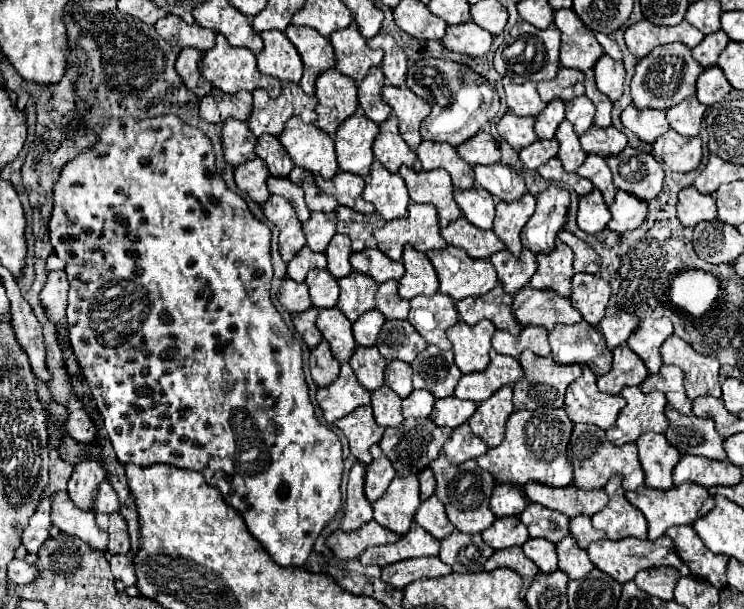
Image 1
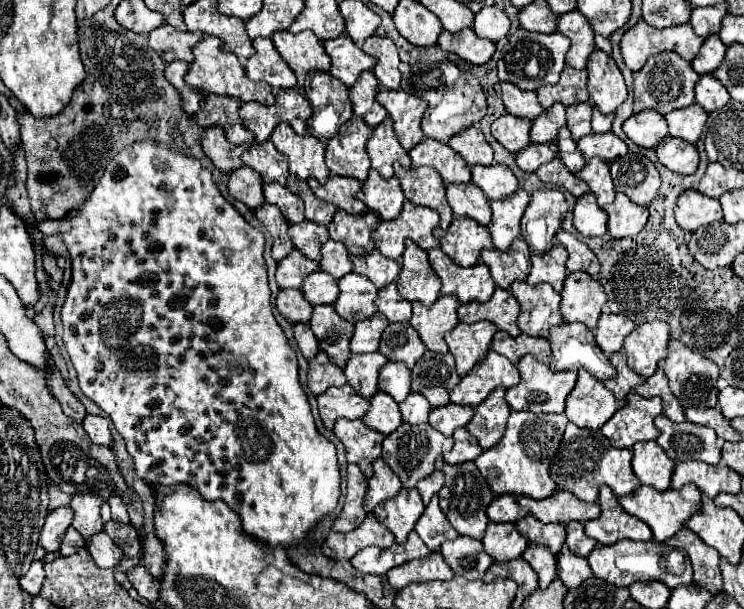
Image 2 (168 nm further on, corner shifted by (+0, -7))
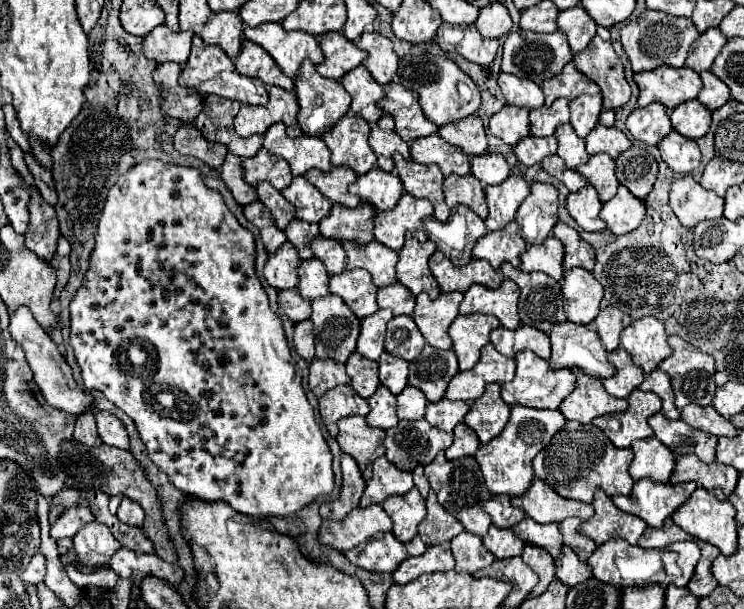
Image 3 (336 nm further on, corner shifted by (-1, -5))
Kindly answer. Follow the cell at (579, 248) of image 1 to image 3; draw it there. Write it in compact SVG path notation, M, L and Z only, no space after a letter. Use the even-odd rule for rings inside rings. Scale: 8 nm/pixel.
M557 223L553 227L553 235L563 243L565 247L565 259L563 259L563 267L565 269L573 269L573 267L583 267L587 271L593 271L595 265L595 251L589 243L585 243L579 233L565 225L565 223Z

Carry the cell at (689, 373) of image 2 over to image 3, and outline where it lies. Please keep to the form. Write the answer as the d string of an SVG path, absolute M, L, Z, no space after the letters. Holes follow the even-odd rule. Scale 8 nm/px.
M671 335L669 337L669 345L673 349L673 355L667 357L659 369L665 371L669 377L671 377L671 383L673 383L673 391L675 391L675 405L679 409L683 409L685 405L689 403L695 403L695 405L711 405L711 395L715 395L715 363L711 359L711 355L705 355L701 351L697 351L691 343L683 341L681 337L675 337Z

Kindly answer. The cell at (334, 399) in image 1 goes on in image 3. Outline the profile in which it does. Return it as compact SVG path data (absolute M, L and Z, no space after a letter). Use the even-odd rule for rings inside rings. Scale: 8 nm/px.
M349 385L333 387L319 399L319 411L323 417L323 423L327 425L327 431L331 437L337 435L337 421L349 415L367 415L371 411L369 401L355 395L355 391Z

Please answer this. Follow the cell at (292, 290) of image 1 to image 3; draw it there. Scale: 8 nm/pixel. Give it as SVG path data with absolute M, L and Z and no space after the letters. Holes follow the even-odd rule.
M283 289L279 291L279 309L293 321L305 321L311 315L311 307L309 307L309 299L303 299L299 295L297 289Z

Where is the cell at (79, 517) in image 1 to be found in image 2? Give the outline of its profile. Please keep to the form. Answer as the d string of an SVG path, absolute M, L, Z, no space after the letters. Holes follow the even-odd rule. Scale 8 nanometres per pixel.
M104 531L92 535L90 541L86 541L86 549L98 567L114 567L122 559L122 551Z

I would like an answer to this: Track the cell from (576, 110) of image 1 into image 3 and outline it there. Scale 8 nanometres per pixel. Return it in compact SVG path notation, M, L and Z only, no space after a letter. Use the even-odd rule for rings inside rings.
M581 95L571 101L571 125L581 139L585 139L597 125L599 113L603 109L601 101L601 95Z

